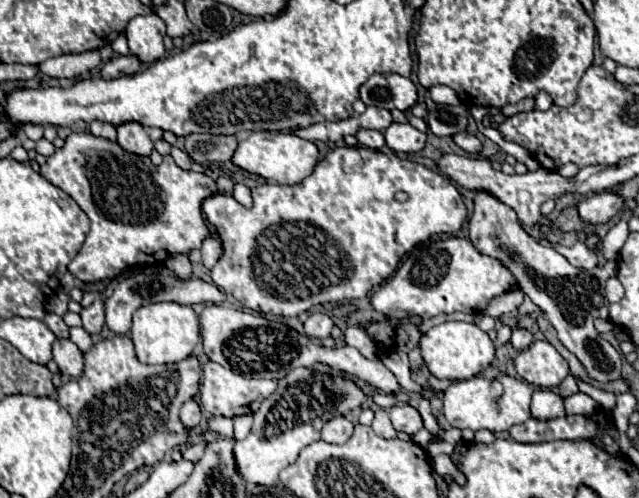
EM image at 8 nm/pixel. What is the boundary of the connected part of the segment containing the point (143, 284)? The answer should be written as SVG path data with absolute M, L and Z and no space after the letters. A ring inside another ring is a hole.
M164 272L164 274L136 274L136 276L128 276L126 280L122 280L116 290L112 292L112 296L106 300L106 326L116 332L116 334L130 334L132 328L132 314L148 304L154 302L178 302L178 304L202 304L202 302L212 302L212 304L224 304L226 302L226 294L222 290L218 290L214 284L202 282L198 278L190 278L190 280L180 280L178 276L174 276L172 272Z

